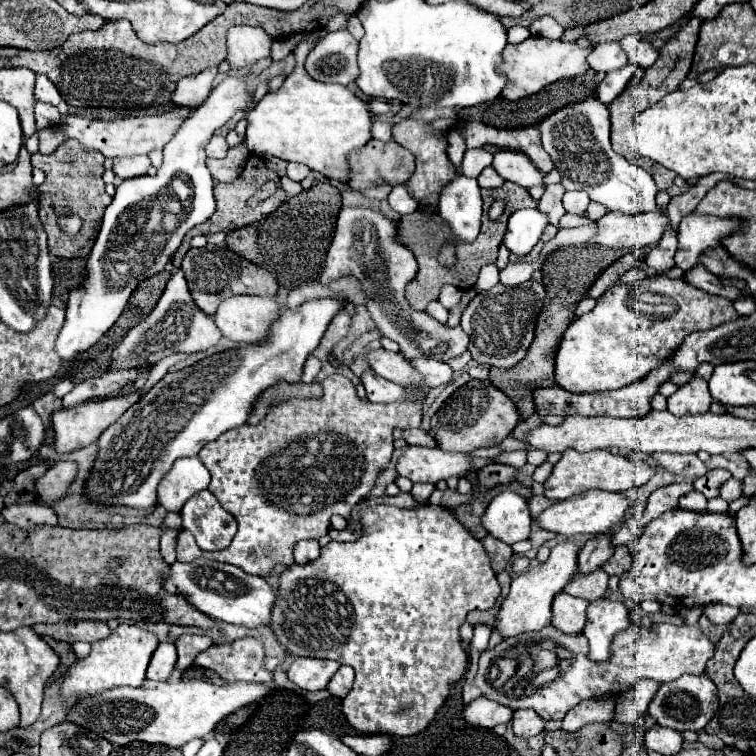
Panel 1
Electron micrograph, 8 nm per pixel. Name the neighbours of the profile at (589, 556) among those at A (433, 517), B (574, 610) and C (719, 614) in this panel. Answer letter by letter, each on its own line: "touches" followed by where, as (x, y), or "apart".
A: apart
B: apart
C: apart

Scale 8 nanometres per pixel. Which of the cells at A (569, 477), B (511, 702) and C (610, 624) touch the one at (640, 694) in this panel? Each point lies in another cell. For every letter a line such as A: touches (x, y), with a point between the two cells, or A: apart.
A: apart
B: touches (639, 681)
C: apart

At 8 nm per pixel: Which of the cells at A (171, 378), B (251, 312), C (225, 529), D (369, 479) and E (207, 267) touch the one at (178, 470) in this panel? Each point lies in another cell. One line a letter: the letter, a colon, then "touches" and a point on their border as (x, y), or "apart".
A: touches (168, 471)
B: apart
C: touches (191, 497)
D: touches (206, 469)
E: apart

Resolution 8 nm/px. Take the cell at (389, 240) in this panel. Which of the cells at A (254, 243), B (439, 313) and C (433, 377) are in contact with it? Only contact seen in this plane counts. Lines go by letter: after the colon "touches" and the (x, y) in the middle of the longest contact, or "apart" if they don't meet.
A: touches (329, 245)
B: touches (434, 318)
C: touches (436, 359)

